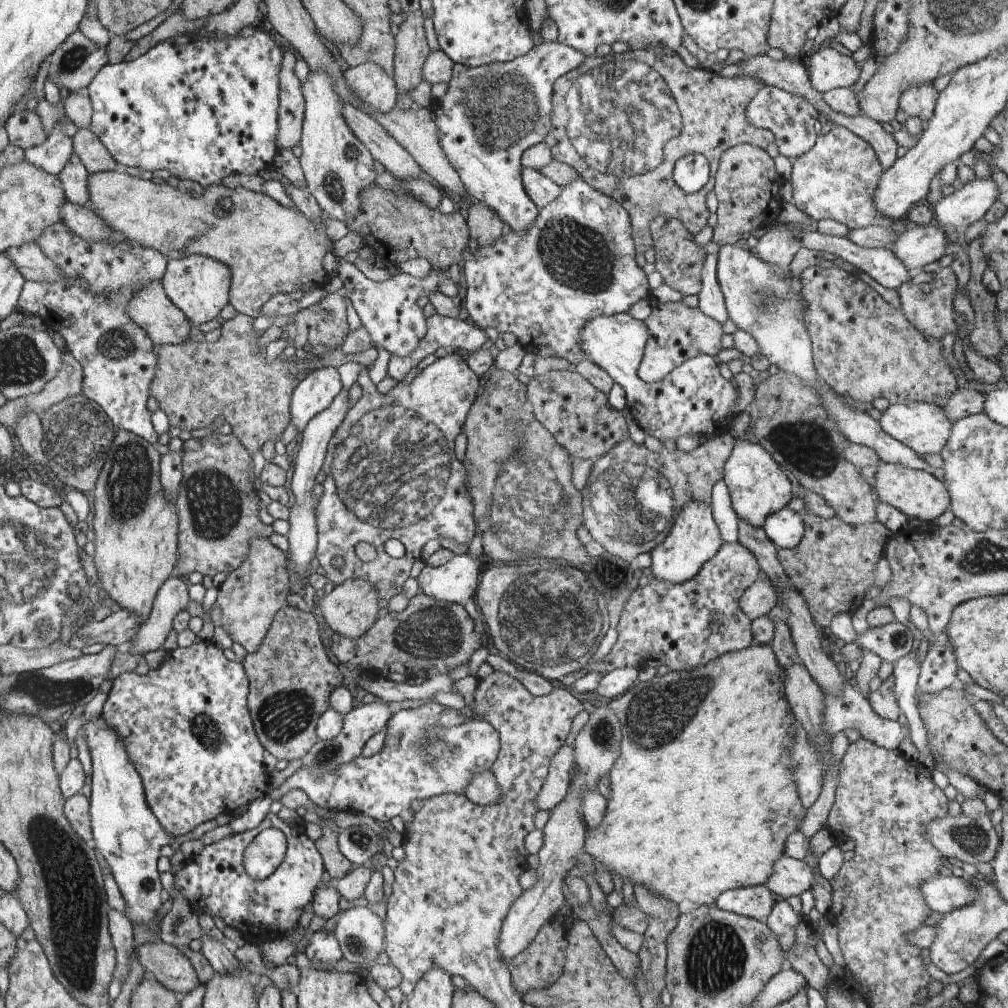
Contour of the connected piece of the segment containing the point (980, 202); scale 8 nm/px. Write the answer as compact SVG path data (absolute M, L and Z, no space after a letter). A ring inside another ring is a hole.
M991 176L976 177L962 188L946 190L944 194L941 200L931 206L935 214L934 223L955 237L974 222L984 219L984 214L998 200L999 188Z

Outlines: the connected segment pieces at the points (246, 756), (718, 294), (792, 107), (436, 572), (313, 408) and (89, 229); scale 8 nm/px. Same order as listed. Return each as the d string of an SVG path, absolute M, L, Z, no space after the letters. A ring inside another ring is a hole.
M195 640L189 647L178 647L168 652L165 661L155 670L149 670L147 674L140 675L135 671L128 671L112 678L112 687L103 706L102 717L125 741L125 749L129 753L130 760L141 773L145 785L145 795L148 797L149 807L161 821L161 825L175 837L186 834L198 826L206 824L222 814L238 812L240 806L250 804L253 800L261 799L267 795L266 792L266 768L264 768L264 745L260 738L256 738L256 725L253 723L252 713L248 708L249 677L244 664L231 661L226 658L221 648L214 645L213 641Z
M709 242L703 247L705 252L705 263L702 269L702 290L698 294L699 305L706 316L716 319L720 324L729 318L728 305L725 303L725 295L720 290L717 279L718 246Z
M766 85L758 91L746 110L749 123L759 129L770 129L774 133L779 154L793 160L806 154L815 145L815 124L819 115L814 105L803 96L772 85Z
M470 553L454 555L446 564L433 567L428 564L422 569L417 579L422 593L436 600L445 600L447 603L466 604L468 600L474 600L477 594L478 576L480 566L478 560Z
M323 367L308 372L306 377L298 383L293 392L289 406L290 418L299 432L322 411L325 411L340 394L341 373L334 367Z
M66 199L60 216L69 225L69 229L84 240L99 241L120 237L88 205L79 205Z

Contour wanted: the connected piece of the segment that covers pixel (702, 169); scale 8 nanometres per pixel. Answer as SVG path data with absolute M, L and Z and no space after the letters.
M700 154L684 155L675 166L673 179L684 192L698 192L709 181L708 159Z

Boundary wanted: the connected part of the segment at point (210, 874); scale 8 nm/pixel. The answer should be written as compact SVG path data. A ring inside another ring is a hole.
M269 812L255 829L243 833L234 833L217 843L206 845L200 854L186 861L184 867L173 874L173 888L178 894L182 894L196 914L206 913L212 916L220 916L227 926L238 929L242 936L250 942L259 943L276 940L278 937L286 939L288 932L298 928L298 924L302 924L302 912L313 901L312 892L324 874L322 857L317 846L314 846L314 842L304 832L298 832L296 827L282 822L278 815ZM266 829L278 829L286 835L287 851L282 864L268 878L253 879L247 874L244 866L244 851L256 838L256 835Z

